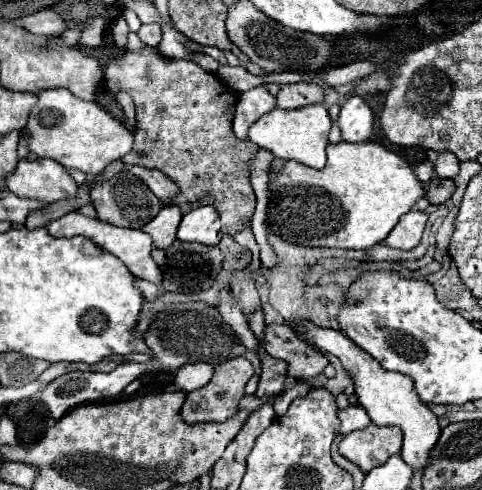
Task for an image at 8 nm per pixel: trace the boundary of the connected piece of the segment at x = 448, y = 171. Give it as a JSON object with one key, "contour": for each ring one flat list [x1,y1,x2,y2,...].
{"contour":[[439,152,435,156,435,174,441,178,453,178,459,172,459,160,451,152]]}

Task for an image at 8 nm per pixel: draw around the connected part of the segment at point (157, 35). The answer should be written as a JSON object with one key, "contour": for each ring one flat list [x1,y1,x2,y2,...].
{"contour":[[143,24,141,28,139,28,139,38,147,44,147,46,153,46,153,48,157,48,159,46,159,42,161,42,161,26,159,24]]}

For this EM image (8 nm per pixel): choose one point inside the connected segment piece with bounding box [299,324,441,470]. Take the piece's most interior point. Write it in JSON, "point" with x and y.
{"point":[389,398]}

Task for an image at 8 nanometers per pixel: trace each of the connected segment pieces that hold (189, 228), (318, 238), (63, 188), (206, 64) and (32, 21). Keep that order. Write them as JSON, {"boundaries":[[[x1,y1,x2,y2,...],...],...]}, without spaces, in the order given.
{"boundaries":[[[201,206,187,212,179,224,177,238,183,242,199,242,205,246,217,246,221,240,221,222,215,208]],[[377,142,329,144,323,170,287,160,273,178,267,228,281,240,307,248,367,250,387,238,397,220,425,196,409,162]],[[51,158,20,159,17,168,5,178,7,188,23,198,37,198,45,204,71,198,77,184,67,170]],[[205,53,199,55,197,54,195,56,188,56,186,59,197,63,202,68,210,72,216,72,219,68,219,63,214,60,211,56]],[[39,10,31,16,17,18,13,24,25,28,31,34,39,34,39,36,61,36,67,28,63,18,53,10]]]}

